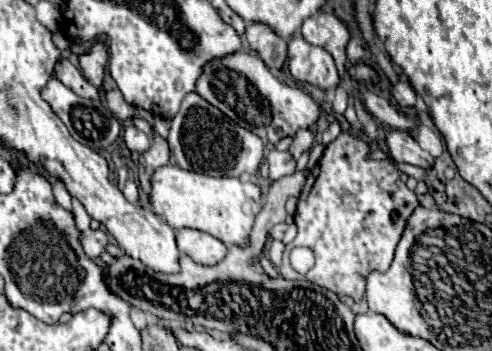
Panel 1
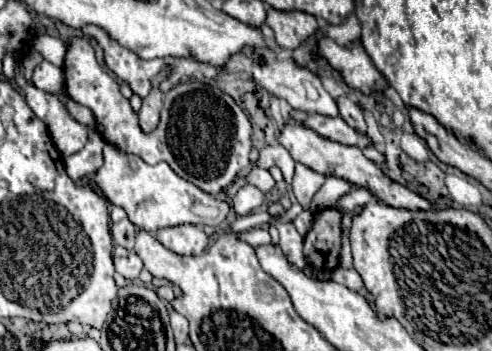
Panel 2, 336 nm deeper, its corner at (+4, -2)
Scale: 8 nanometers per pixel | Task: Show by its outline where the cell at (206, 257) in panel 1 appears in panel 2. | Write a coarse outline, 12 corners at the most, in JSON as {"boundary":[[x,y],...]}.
{"boundary":[[191,224],[163,228],[155,236],[175,254],[205,252],[209,236]]}

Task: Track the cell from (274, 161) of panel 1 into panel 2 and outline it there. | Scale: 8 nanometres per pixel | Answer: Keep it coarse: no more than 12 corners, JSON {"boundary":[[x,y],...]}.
{"boundary":[[253,184],[241,186],[233,210],[243,216],[265,202],[265,194]]}

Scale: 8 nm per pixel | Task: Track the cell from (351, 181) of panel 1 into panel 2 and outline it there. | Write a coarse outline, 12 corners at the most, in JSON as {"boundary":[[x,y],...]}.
{"boundary":[[343,212],[313,214],[303,252],[315,270],[339,266]]}

